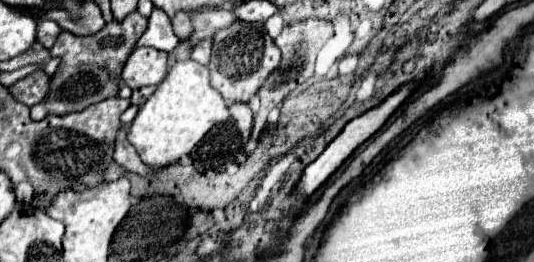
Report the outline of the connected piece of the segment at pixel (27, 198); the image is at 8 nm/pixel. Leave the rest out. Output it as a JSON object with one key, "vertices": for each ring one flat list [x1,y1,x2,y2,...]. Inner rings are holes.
{"vertices":[[28,180,20,182,16,186,16,202,18,204,32,204,32,196,34,196,34,188,32,188,32,184]]}

